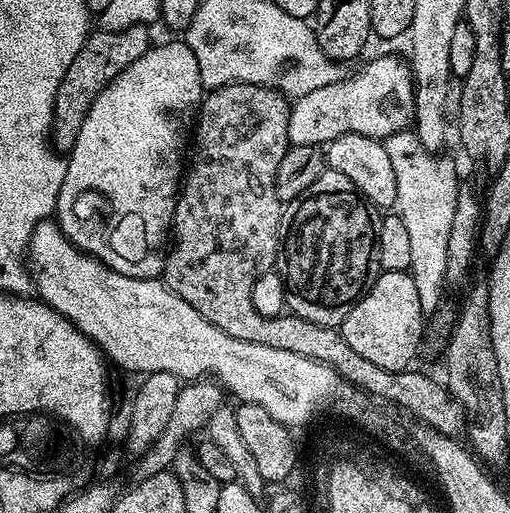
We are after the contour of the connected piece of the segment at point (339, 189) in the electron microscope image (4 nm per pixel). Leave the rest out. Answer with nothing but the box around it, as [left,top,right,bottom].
[276,171,379,326]

